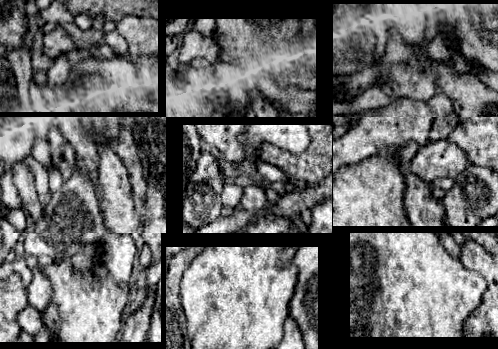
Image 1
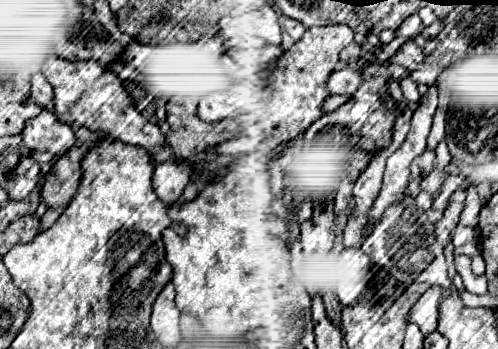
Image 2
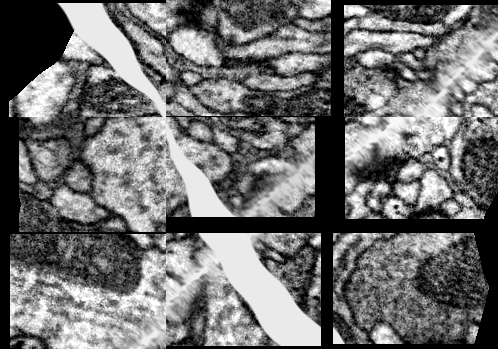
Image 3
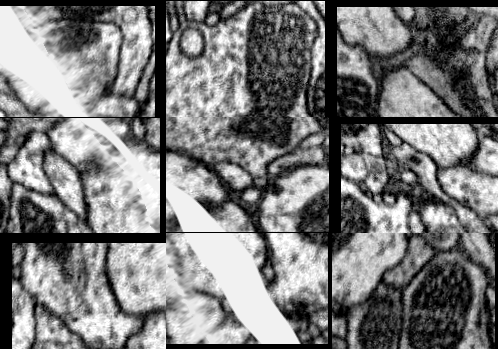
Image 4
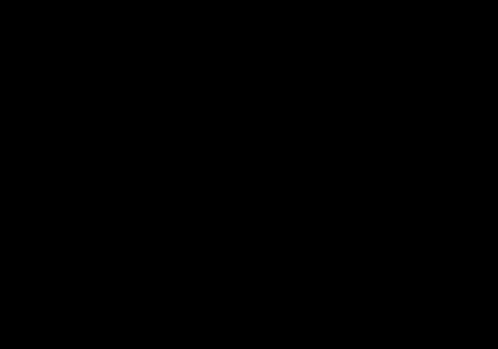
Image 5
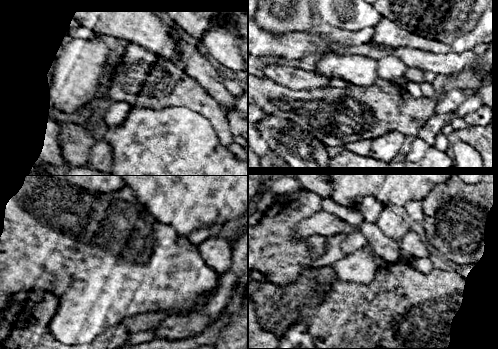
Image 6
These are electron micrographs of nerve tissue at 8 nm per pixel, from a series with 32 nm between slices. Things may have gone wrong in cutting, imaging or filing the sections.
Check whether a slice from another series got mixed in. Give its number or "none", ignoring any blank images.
4

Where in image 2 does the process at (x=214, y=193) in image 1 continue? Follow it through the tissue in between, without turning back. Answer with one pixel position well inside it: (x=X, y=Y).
(x=293, y=204)

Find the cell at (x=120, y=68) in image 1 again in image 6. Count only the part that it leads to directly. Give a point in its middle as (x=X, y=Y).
(x=386, y=147)

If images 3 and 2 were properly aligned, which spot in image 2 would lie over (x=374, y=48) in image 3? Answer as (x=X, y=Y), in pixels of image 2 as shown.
(x=411, y=129)

